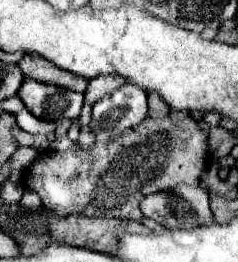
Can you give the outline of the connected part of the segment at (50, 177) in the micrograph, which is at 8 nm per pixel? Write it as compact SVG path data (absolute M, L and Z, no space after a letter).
M149 93L149 111L141 125L109 141L95 141L89 147L81 147L79 143L75 143L67 151L47 151L23 173L23 181L27 189L39 193L41 203L57 215L83 213L89 217L119 217L139 221L143 219L139 211L139 201L143 199L143 195L173 189L179 183L187 183L191 187L197 187L201 183L201 175L209 163L207 139L209 135L199 129L189 111L177 111L169 107L159 93Z

